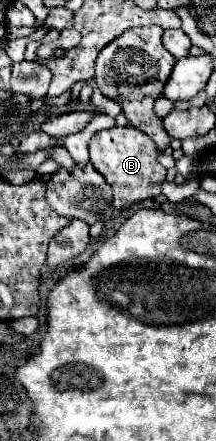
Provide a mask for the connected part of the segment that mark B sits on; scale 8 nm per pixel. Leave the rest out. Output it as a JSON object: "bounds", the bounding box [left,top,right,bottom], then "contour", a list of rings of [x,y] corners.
{"bounds":[89,126,167,210],"contour":[[[113,126],[109,130],[99,130],[89,142],[91,164],[105,178],[105,182],[113,188],[113,208],[123,210],[135,202],[145,198],[155,198],[161,194],[161,186],[165,182],[167,170],[157,162],[157,146],[153,140],[133,128],[133,126]]]}

